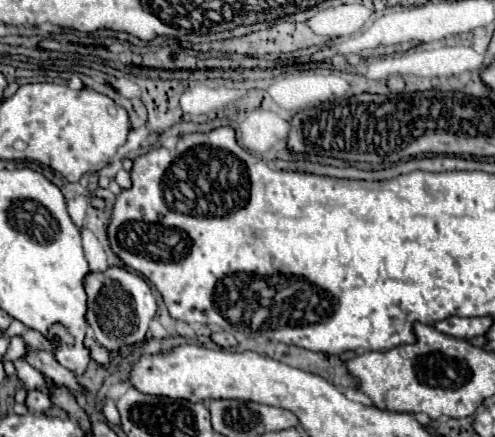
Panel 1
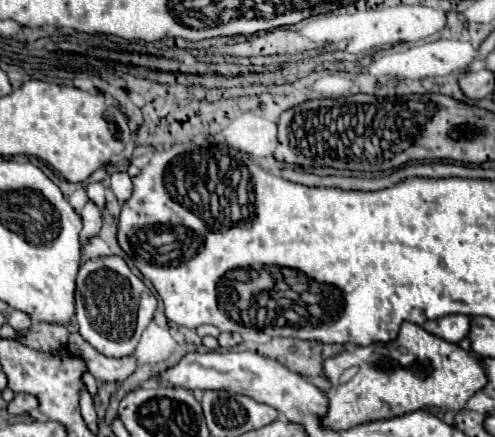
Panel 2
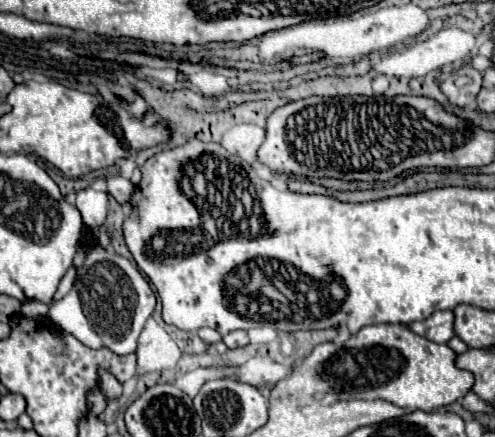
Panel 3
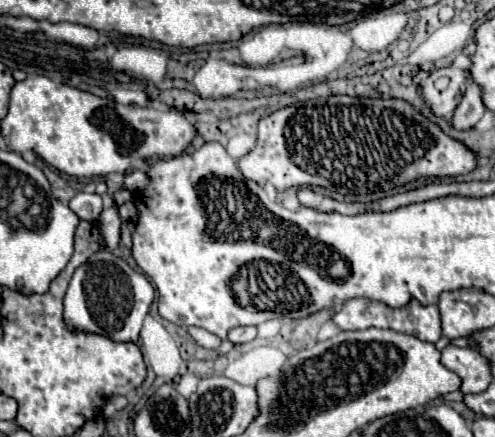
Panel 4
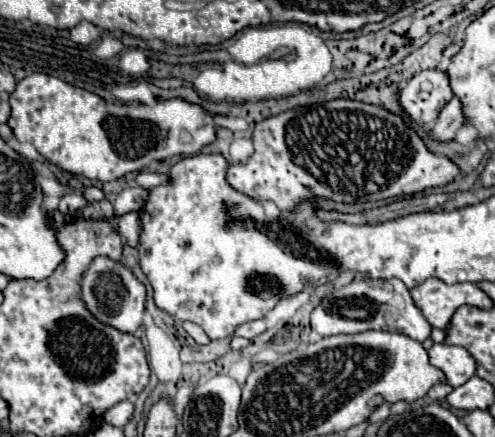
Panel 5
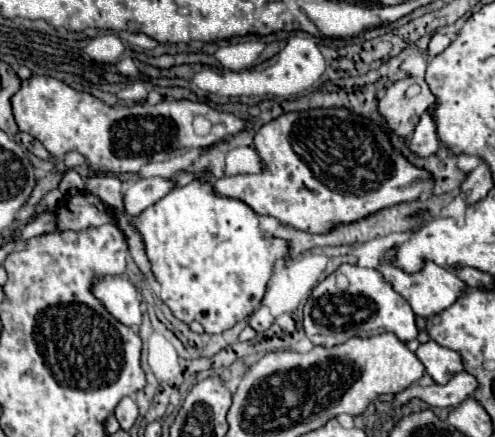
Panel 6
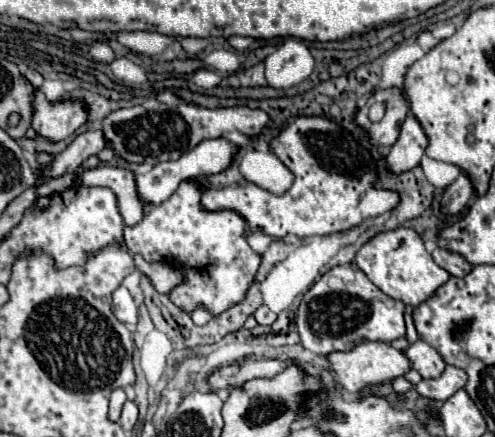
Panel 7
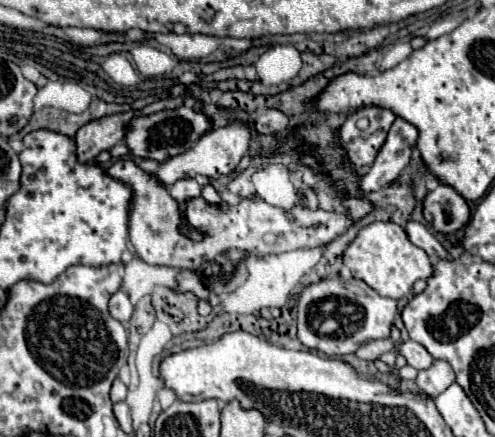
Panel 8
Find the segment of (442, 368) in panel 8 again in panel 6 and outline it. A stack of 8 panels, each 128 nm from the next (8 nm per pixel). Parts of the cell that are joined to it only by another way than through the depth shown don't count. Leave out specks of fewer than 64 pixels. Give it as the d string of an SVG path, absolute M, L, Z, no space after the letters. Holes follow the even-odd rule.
M458 372L444 386L432 384L432 386L424 388L424 386L412 384L404 392L396 394L394 406L397 408L402 407L410 398L418 396L420 400L424 400L430 406L436 406L436 408L454 408L456 404L460 404L462 400L472 396L474 390L476 390L476 380L472 380L472 376L468 372Z

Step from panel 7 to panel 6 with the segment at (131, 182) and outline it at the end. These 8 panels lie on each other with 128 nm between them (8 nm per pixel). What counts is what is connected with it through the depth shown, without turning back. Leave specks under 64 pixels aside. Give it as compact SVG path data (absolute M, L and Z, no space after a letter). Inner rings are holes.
M96 174L84 182L84 190L100 196L112 210L124 212L124 194L122 194L122 180L116 174Z

